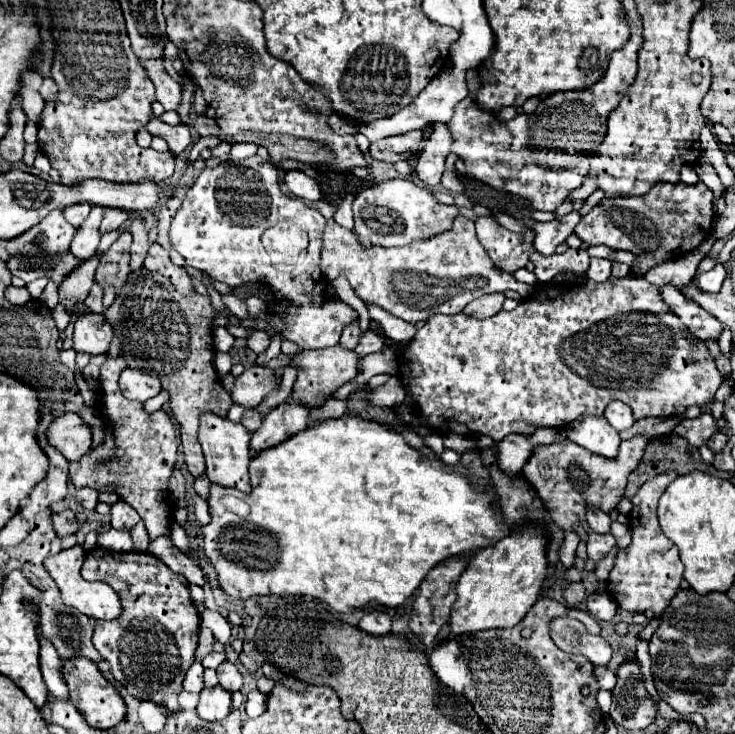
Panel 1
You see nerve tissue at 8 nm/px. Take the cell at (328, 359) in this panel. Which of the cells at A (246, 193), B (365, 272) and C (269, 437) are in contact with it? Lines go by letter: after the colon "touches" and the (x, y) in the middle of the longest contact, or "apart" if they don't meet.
A: touches (320, 349)
B: apart
C: touches (299, 404)

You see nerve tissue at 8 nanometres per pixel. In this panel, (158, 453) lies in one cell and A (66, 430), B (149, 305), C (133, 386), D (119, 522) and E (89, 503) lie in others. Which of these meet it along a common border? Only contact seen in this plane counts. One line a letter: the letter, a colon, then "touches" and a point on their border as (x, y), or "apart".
A: touches (82, 456)
B: touches (173, 420)
C: touches (122, 392)
D: touches (132, 507)
E: touches (89, 488)

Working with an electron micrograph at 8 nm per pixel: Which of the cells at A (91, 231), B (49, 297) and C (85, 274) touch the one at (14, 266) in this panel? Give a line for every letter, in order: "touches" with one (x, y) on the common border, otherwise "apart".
A: touches (75, 255)
B: touches (53, 283)
C: touches (71, 273)

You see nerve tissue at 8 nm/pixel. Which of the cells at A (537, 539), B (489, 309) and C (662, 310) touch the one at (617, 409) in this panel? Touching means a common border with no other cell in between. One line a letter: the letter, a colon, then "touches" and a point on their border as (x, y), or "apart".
A: apart
B: apart
C: touches (625, 404)

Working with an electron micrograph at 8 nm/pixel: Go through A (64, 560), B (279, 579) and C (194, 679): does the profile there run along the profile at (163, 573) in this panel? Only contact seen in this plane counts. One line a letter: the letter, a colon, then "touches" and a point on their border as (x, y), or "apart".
A: touches (108, 585)
B: apart
C: touches (185, 673)

